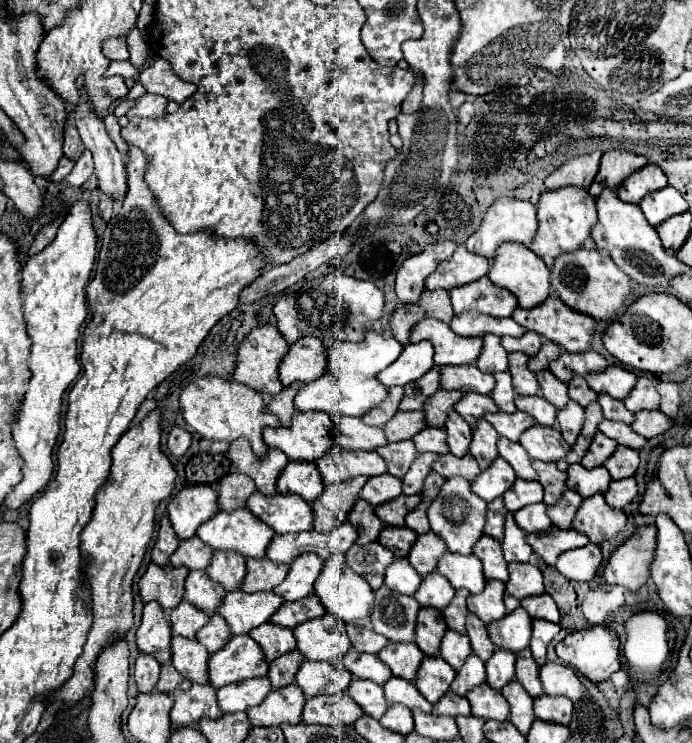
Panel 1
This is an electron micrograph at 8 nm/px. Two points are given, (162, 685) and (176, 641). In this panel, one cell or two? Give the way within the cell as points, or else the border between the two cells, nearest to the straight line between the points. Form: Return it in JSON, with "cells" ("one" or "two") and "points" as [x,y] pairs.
{"cells":"two","points":[[169,662],[177,669],[177,672],[179,672],[181,676],[184,676],[187,680],[190,680],[192,683]]}

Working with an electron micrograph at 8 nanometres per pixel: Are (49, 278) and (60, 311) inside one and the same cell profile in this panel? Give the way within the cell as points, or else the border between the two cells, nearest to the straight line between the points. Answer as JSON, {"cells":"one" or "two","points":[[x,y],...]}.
{"cells":"one","points":[[59,309]]}

